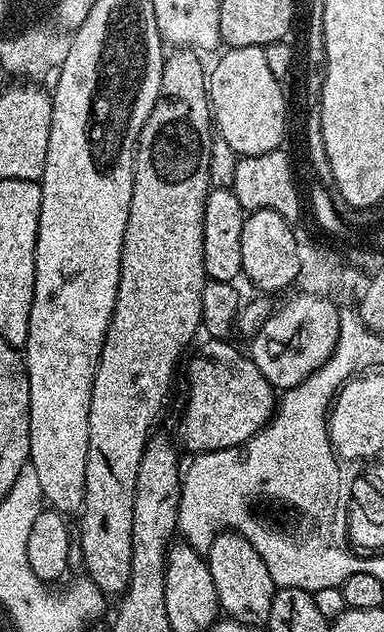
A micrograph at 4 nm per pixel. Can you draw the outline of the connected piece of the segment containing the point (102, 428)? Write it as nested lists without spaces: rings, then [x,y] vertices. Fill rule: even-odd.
[[[172,52],[163,62],[163,92],[158,103],[153,107],[145,127],[141,127],[139,145],[135,149],[135,174],[133,175],[133,199],[129,203],[129,223],[125,231],[125,243],[121,255],[121,275],[117,289],[117,303],[111,316],[111,322],[107,328],[107,338],[103,344],[103,350],[99,356],[99,366],[93,379],[93,395],[89,407],[89,451],[85,463],[85,499],[83,509],[85,512],[78,518],[79,533],[77,545],[83,548],[83,565],[87,568],[86,576],[104,595],[111,593],[126,594],[129,575],[131,574],[131,560],[133,559],[133,503],[135,502],[135,488],[137,487],[137,471],[141,467],[143,450],[149,444],[147,436],[167,401],[167,388],[171,385],[171,376],[175,373],[175,364],[183,353],[183,348],[195,337],[195,332],[200,332],[203,312],[201,311],[201,291],[208,283],[208,275],[205,271],[205,199],[211,192],[211,139],[213,136],[213,118],[211,116],[211,103],[209,97],[209,77],[203,73],[203,65],[194,57],[194,52]]]

